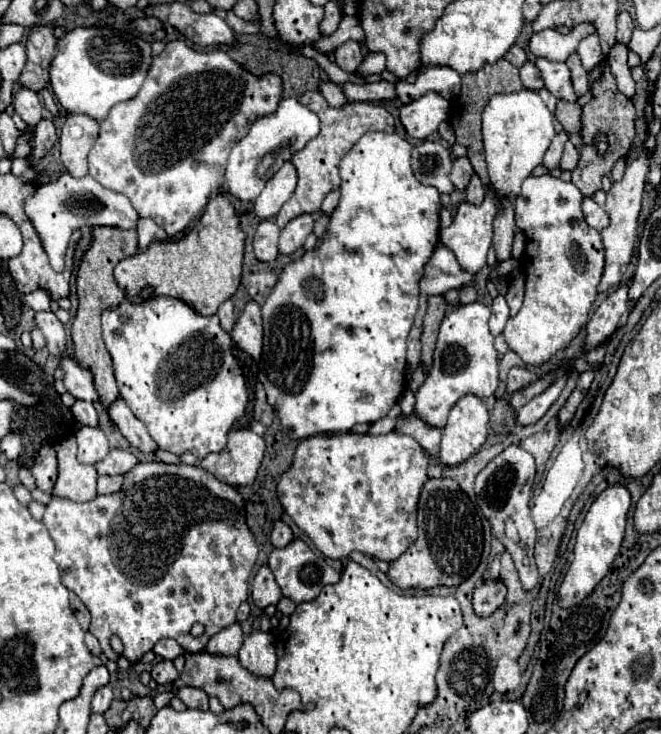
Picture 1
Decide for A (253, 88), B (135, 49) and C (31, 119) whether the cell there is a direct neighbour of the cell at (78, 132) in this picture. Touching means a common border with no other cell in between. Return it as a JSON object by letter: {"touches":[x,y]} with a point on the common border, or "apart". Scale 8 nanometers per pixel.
{"A":{"touches":[91,148]},"B":{"touches":[87,115]},"C":"apart"}

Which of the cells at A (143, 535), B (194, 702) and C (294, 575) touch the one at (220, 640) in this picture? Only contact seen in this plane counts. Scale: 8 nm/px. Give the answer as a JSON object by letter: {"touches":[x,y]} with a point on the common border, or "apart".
{"A":{"touches":[217,632]},"B":"apart","C":"apart"}

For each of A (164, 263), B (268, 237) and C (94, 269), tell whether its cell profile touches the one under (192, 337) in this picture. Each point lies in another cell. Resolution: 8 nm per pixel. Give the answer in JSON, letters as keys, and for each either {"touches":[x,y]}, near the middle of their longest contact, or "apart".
{"A":{"touches":[184,302]},"B":"apart","C":{"touches":[106,347]}}

